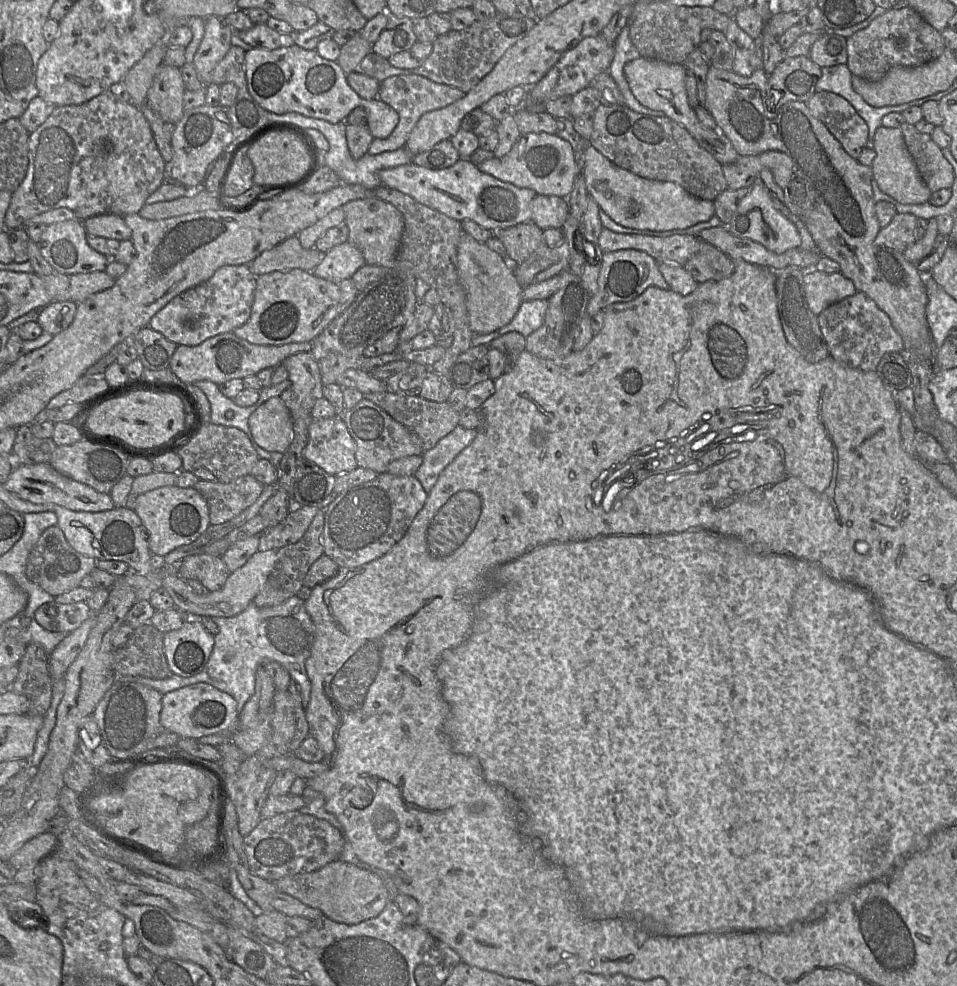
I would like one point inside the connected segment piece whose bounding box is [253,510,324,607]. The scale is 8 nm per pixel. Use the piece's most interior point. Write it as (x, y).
(293, 561)

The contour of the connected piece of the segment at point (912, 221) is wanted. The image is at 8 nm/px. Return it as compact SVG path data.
M896 213L888 225L881 227L875 244L904 251L916 241L915 229L918 217L910 213Z

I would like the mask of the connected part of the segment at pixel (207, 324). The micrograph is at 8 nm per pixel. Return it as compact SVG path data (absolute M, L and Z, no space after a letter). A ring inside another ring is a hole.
M248 264L225 265L206 281L171 299L149 321L149 327L177 345L195 346L218 334L233 332L246 323L256 289L256 276Z

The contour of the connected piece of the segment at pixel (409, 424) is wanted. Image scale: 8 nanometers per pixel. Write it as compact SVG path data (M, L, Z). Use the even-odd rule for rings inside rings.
M389 390L367 393L364 397L382 408L408 430L416 433L422 441L423 452L432 449L440 439L459 425L459 413L454 411L448 402L430 401L420 396L399 395Z

